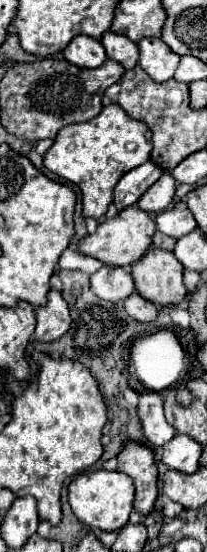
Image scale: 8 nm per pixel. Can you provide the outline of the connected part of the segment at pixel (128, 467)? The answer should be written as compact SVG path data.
M127 442L117 456L119 470L135 482L135 510L141 516L147 516L155 508L157 500L157 466L153 456L155 454L151 448L137 442Z

